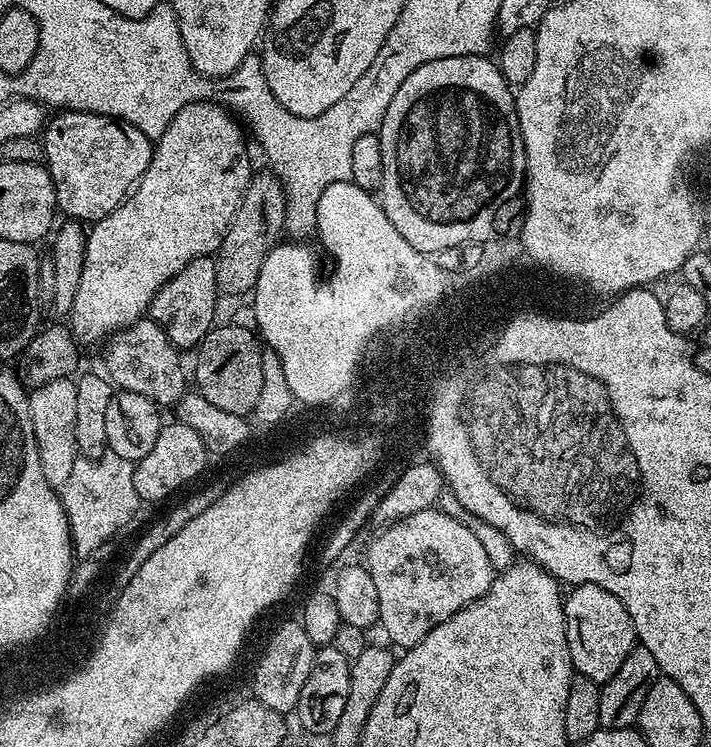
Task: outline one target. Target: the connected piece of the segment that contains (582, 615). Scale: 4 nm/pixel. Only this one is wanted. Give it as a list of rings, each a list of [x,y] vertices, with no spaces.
[[[578,584],[569,592],[564,596],[564,621],[573,669],[602,686],[618,674],[618,666],[638,646],[634,622],[624,603],[602,586]]]

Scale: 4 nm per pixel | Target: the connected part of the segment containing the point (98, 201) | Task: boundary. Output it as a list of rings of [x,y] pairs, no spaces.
[[[60,110],[42,133],[43,163],[56,191],[56,207],[65,217],[95,222],[124,203],[152,161],[153,141],[125,120],[93,112]]]

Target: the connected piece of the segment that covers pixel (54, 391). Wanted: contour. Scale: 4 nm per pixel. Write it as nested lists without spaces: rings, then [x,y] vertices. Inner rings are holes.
[[[72,378],[52,380],[46,386],[33,388],[28,401],[30,422],[34,422],[34,438],[38,442],[38,458],[42,462],[42,474],[46,474],[46,482],[50,482],[53,488],[63,489],[78,457],[74,438],[74,422],[78,407],[76,380]]]

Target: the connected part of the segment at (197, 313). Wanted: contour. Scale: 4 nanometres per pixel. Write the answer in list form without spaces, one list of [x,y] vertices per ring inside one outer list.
[[[199,256],[156,291],[152,299],[150,318],[165,331],[170,342],[178,349],[192,350],[203,342],[205,334],[212,331],[217,323],[216,299],[220,295],[222,289],[216,281],[215,259],[212,256]]]

